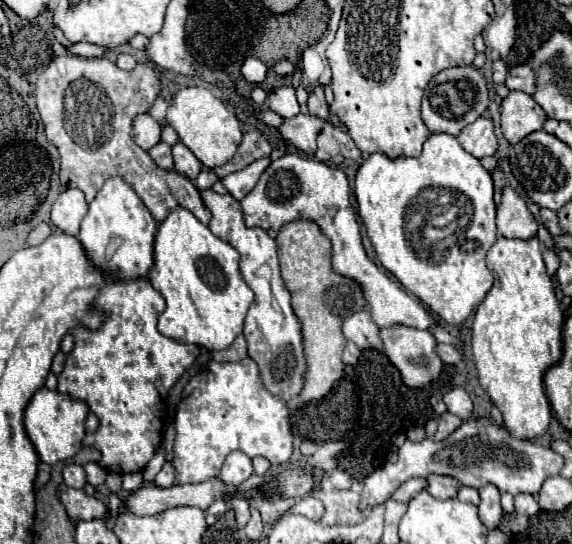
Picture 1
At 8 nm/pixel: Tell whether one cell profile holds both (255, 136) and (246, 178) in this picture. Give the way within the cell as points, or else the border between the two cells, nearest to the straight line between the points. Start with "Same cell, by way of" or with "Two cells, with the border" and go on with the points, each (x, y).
Two cells, with the border (221, 180), (231, 173), (245, 169), (253, 161), (269, 156)

